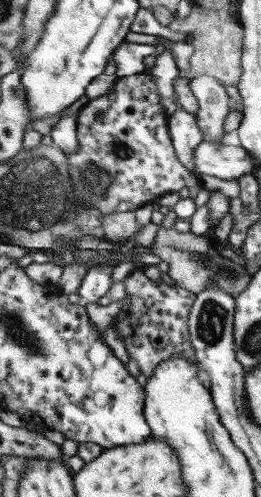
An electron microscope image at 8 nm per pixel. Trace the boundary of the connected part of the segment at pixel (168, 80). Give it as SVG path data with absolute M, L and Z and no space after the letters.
M170 49L166 50L155 61L155 65L152 68L148 68L146 73L153 75L157 85L159 86L160 96L163 97L163 105L169 118L180 109L180 103L176 101L177 93L174 93L175 82L177 81L178 65L176 65L176 59L174 53Z

